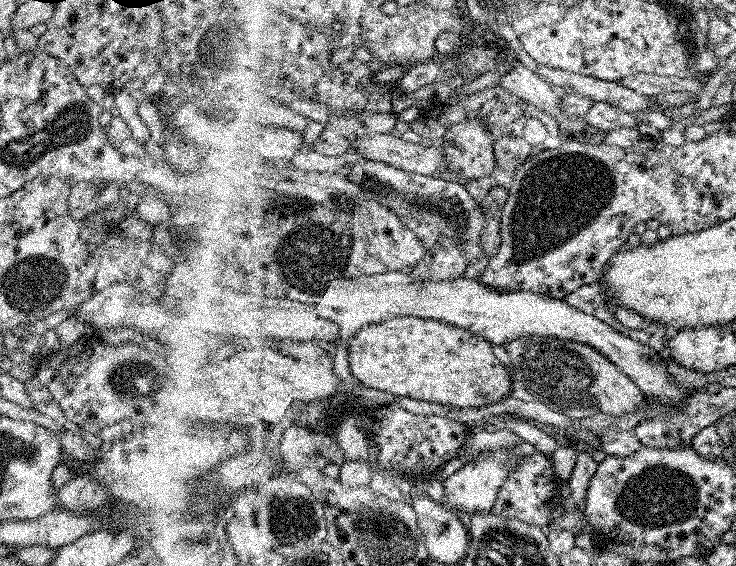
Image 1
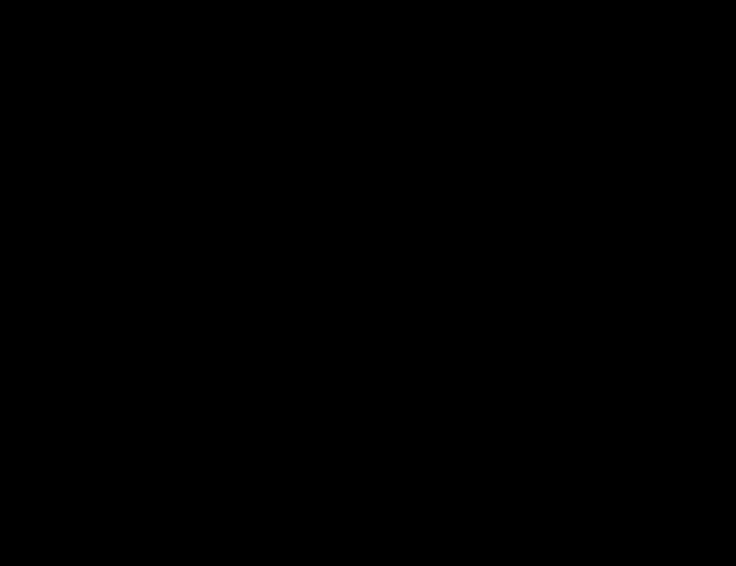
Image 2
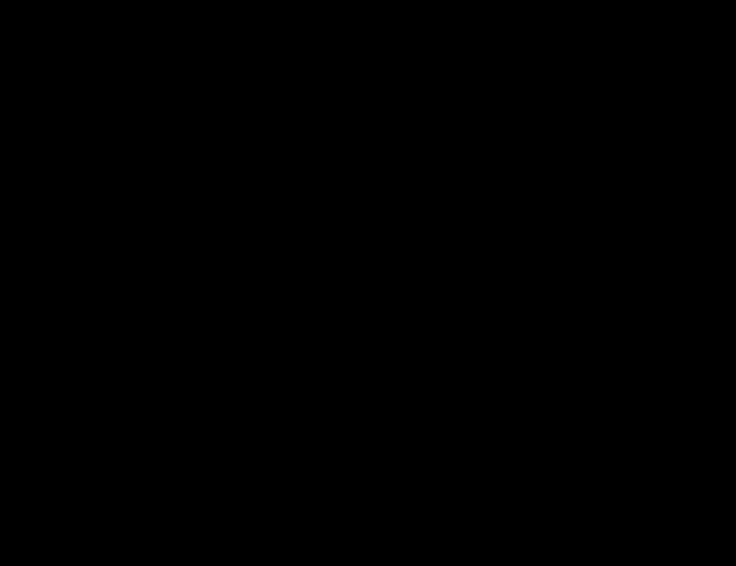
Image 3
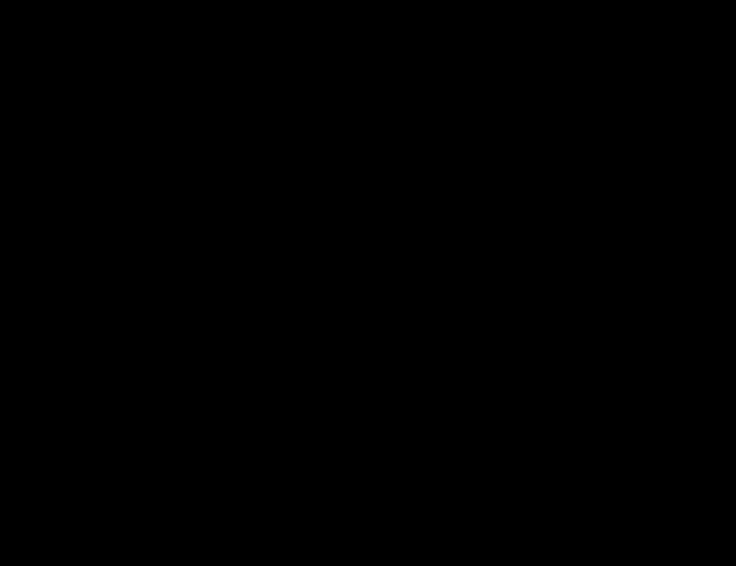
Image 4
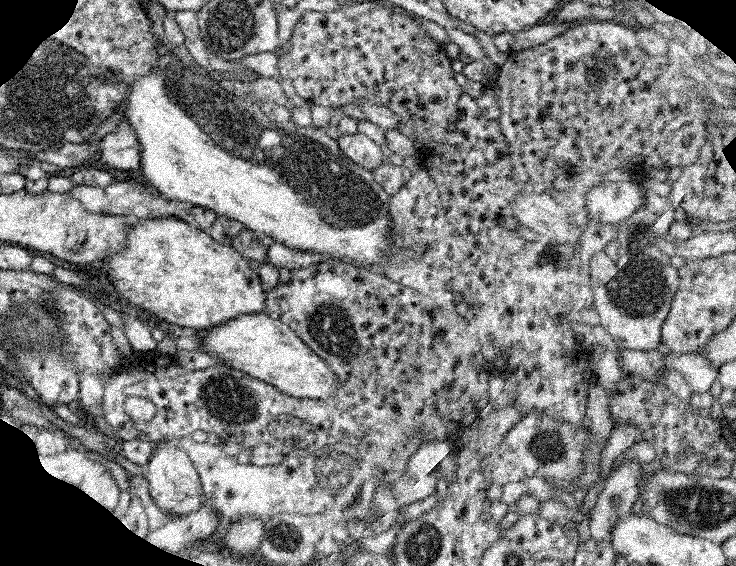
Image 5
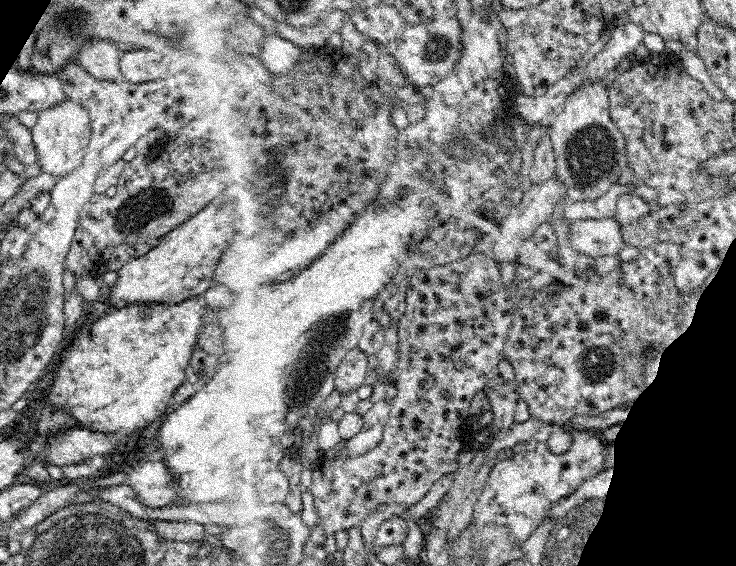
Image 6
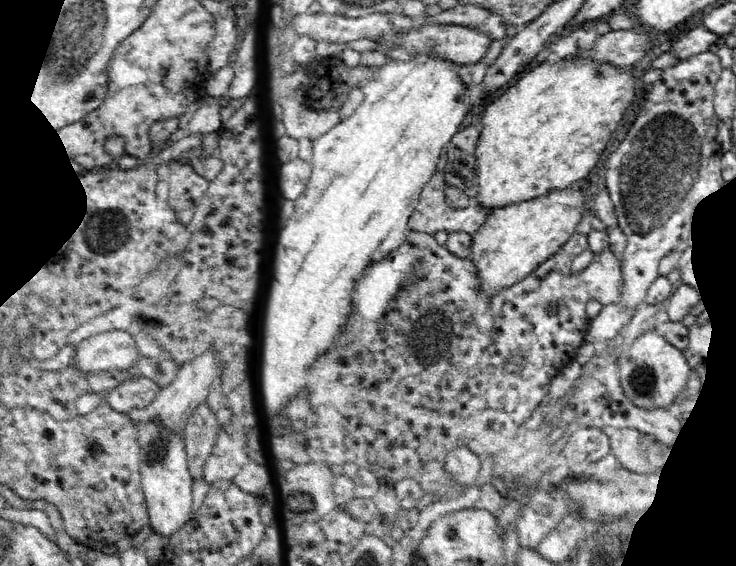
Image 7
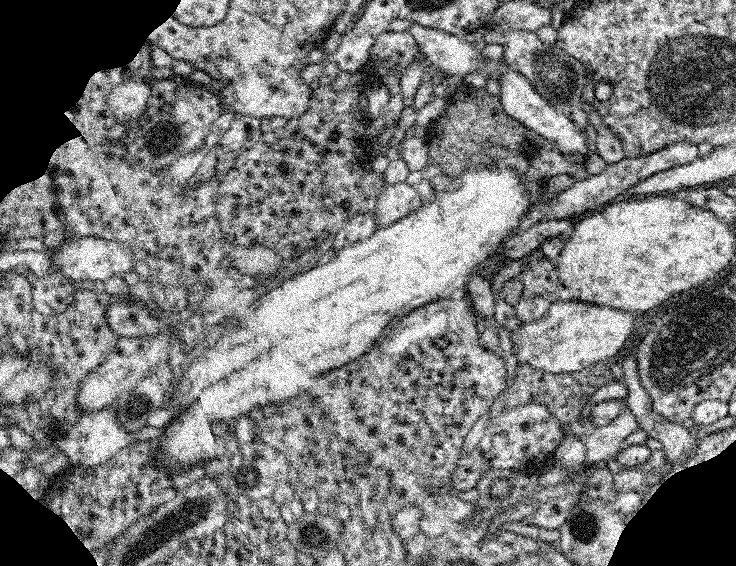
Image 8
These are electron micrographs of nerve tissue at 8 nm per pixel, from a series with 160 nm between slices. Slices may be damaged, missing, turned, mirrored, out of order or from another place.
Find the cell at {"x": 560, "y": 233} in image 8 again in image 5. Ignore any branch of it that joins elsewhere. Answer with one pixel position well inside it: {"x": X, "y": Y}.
{"x": 280, "y": 256}

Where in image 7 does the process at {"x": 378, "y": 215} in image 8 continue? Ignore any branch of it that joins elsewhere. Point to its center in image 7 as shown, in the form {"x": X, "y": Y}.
{"x": 293, "y": 175}

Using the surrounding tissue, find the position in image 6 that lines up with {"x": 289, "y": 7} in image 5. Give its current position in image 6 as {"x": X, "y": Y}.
{"x": 340, "y": 539}

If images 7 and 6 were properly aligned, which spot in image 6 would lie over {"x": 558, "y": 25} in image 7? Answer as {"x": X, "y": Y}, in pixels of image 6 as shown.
{"x": 82, "y": 481}

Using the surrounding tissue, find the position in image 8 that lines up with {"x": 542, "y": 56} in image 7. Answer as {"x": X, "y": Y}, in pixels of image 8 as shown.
{"x": 650, "y": 190}

